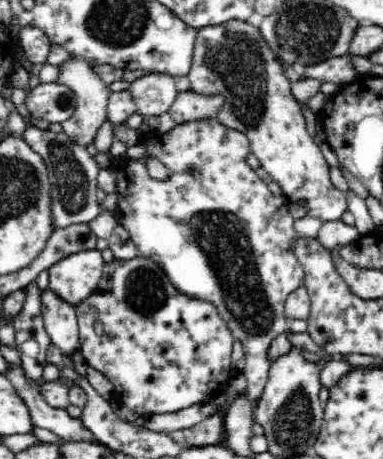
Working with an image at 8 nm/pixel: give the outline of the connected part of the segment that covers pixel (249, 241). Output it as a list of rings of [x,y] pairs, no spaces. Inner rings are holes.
[[[205,117],[205,119],[197,119],[197,121],[189,121],[187,123],[179,123],[173,129],[166,133],[161,133],[156,130],[149,129],[147,133],[139,134],[139,142],[142,143],[143,155],[137,159],[124,157],[114,157],[111,163],[105,169],[109,169],[116,181],[116,194],[118,197],[118,208],[115,210],[115,216],[119,223],[123,226],[133,243],[137,246],[141,256],[153,260],[157,265],[161,266],[163,272],[167,274],[169,282],[184,295],[196,298],[199,300],[209,301],[215,308],[221,318],[231,329],[233,338],[240,340],[245,351],[245,366],[242,374],[247,380],[246,396],[251,402],[257,404],[261,401],[265,384],[268,380],[269,363],[268,352],[271,346],[271,341],[278,337],[282,332],[289,329],[288,321],[284,313],[284,304],[291,292],[295,291],[297,287],[304,285],[304,270],[301,263],[299,263],[296,253],[292,250],[296,239],[299,238],[294,228],[293,217],[289,215],[288,205],[289,199],[284,195],[275,196],[268,188],[267,183],[263,182],[257,173],[256,169],[251,167],[247,162],[247,156],[251,153],[250,141],[248,137],[241,132],[221,125],[221,122],[216,117]],[[149,158],[155,158],[168,169],[169,177],[166,180],[155,180],[148,175],[146,161]]]

